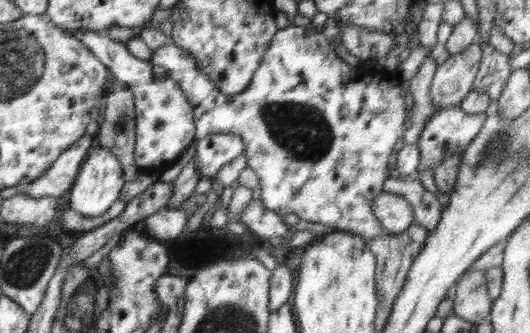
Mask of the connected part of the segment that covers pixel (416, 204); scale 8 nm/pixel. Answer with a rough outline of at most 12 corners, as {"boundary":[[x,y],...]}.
{"boundary":[[390,175],[383,191],[399,194],[413,208],[415,222],[430,233],[443,205],[417,175]]}

